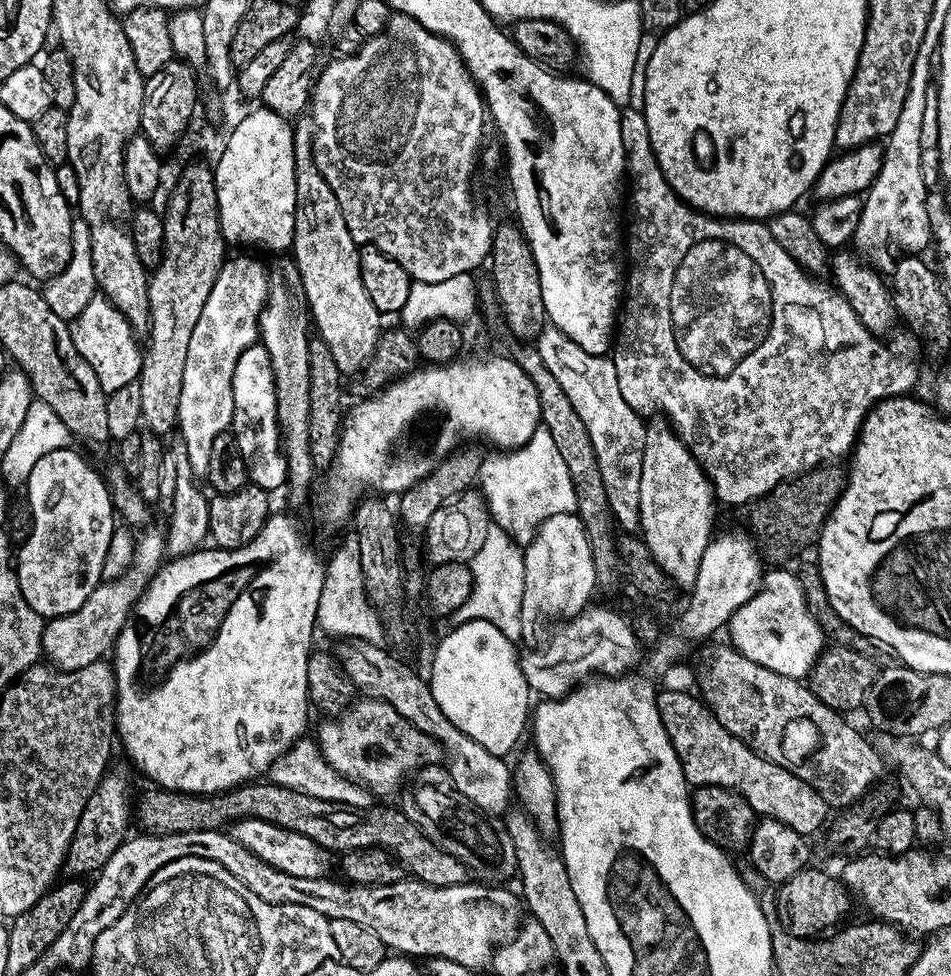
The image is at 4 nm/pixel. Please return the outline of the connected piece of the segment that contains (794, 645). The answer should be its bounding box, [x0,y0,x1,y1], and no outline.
[729,570,826,681]

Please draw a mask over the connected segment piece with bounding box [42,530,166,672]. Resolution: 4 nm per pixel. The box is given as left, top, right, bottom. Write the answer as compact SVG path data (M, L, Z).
M163 531L148 532L141 540L139 537L134 544L132 565L124 573L101 582L90 594L90 598L78 606L78 610L65 616L53 616L45 623L42 646L47 663L61 672L69 672L104 660L113 651L118 634L128 625L133 608L139 602L140 595L148 589L148 583L155 576L156 569L161 567L165 556Z

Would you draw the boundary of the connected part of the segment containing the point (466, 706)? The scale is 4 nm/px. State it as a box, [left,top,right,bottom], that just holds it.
[428,619,532,757]

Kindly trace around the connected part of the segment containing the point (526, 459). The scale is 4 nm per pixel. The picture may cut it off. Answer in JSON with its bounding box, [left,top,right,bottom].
[478,426,575,545]

